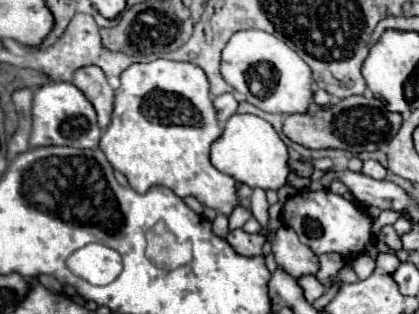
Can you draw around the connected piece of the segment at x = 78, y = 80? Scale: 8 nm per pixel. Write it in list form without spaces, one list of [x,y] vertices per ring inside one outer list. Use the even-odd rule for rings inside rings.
[[[86,65],[74,71],[72,83],[86,95],[86,99],[94,105],[98,113],[98,125],[104,129],[110,123],[112,117],[112,101],[114,91],[108,85],[108,79],[104,71],[98,65]]]

